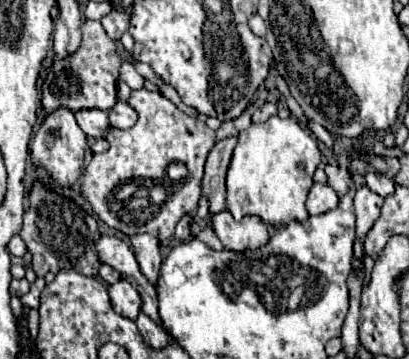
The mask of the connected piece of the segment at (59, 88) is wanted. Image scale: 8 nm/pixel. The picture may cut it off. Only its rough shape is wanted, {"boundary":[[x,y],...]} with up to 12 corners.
{"boundary":[[100,22],[82,24],[82,48],[54,62],[44,112],[66,104],[110,110],[120,54]]}

